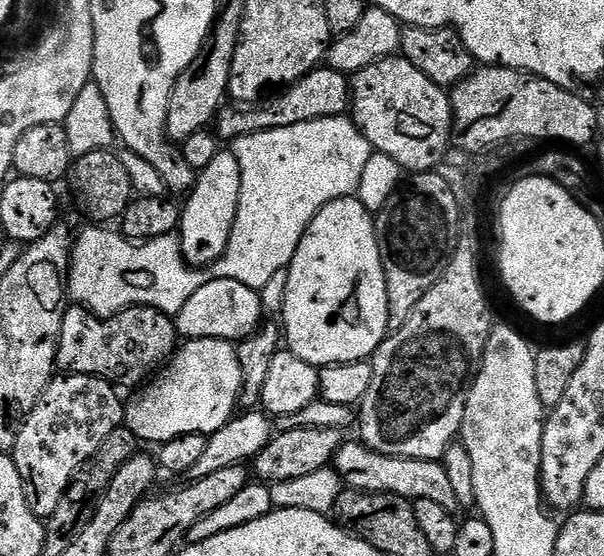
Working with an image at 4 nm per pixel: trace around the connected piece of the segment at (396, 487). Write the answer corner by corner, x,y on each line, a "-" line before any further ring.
345,441
334,456
331,466
342,484
354,491
386,491
410,501
435,501
451,512
458,510
459,504
451,480
445,472
444,462
432,459
396,459
390,455
375,453
360,441

